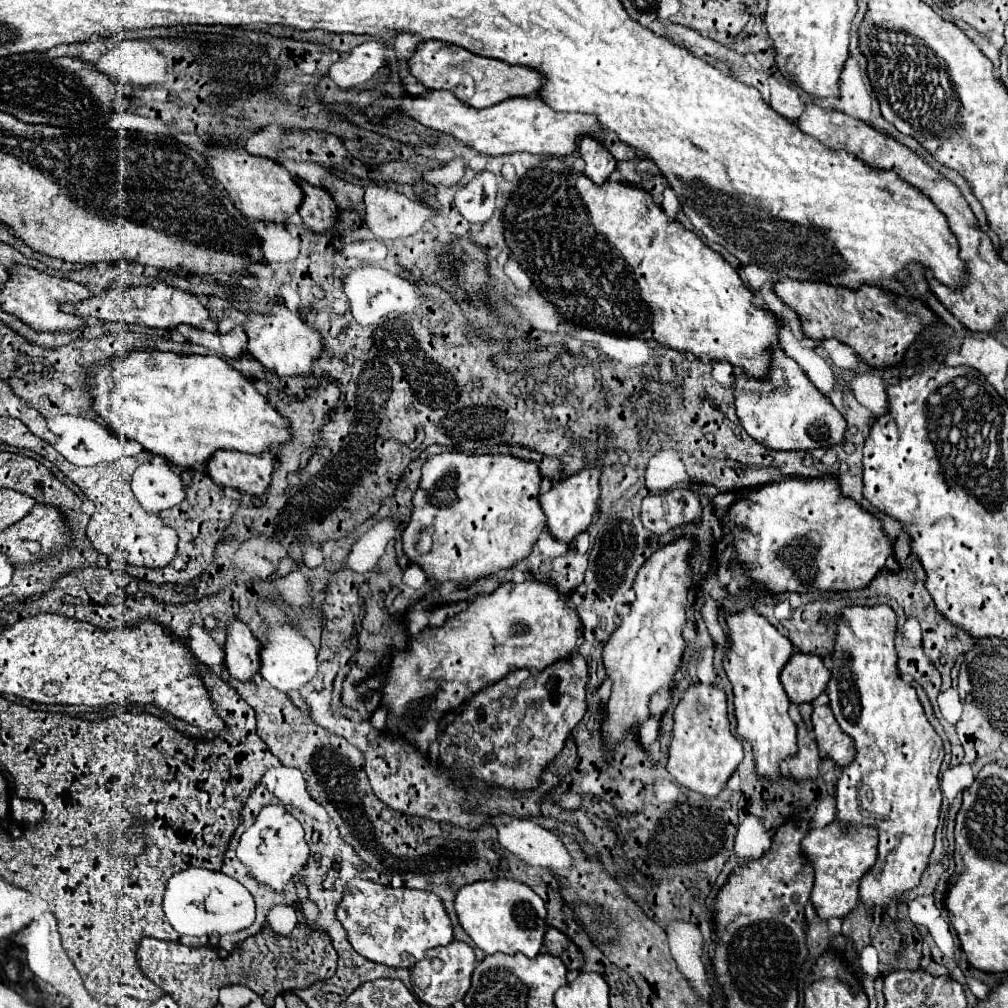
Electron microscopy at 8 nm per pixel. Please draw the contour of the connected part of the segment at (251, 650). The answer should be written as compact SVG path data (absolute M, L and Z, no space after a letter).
M232 621L226 637L226 667L230 675L242 683L250 683L254 675L260 671L260 641L252 635L252 631L240 623Z

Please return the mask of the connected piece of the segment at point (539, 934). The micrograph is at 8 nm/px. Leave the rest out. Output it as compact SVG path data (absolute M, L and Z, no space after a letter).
M514 879L476 881L466 887L460 887L454 901L454 909L462 929L486 955L524 953L526 957L534 957L540 953L544 933L548 929L546 905L540 895L534 893L528 885Z

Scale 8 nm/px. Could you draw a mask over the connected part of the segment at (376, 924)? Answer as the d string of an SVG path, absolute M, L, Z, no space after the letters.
M352 879L344 891L344 899L338 903L336 915L348 931L352 947L362 957L388 967L412 969L420 959L424 959L428 949L452 941L450 917L446 915L440 897L432 891L408 887L394 889L366 879Z

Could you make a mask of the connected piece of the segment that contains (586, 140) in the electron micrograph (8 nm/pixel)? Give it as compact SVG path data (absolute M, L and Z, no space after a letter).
M582 137L578 151L586 163L584 175L590 177L596 185L606 183L610 173L616 169L616 159L604 149L604 145L594 137Z

